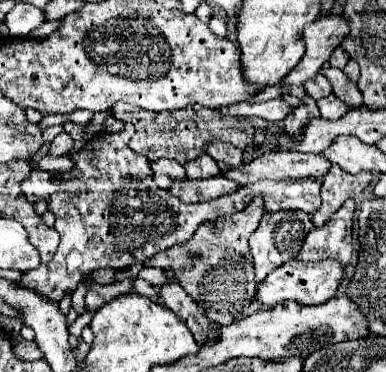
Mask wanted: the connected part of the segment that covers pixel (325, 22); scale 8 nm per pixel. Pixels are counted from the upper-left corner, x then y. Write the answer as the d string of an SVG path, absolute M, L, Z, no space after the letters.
M322 16L314 20L310 26L304 26L302 38L306 42L306 54L298 62L298 66L286 76L284 86L302 84L314 78L324 62L328 62L330 54L340 46L342 38L350 34L350 22L340 16Z

